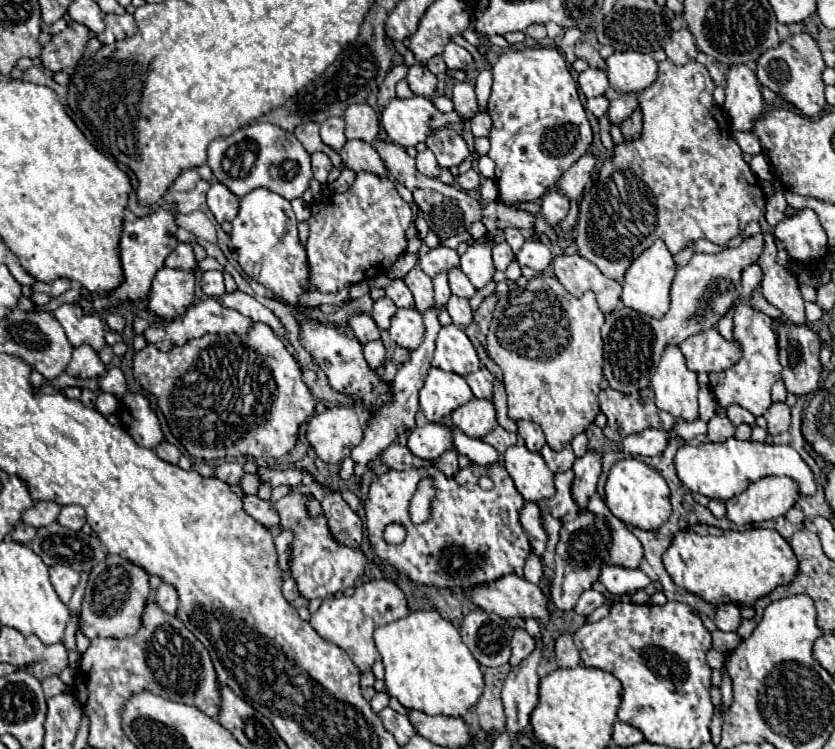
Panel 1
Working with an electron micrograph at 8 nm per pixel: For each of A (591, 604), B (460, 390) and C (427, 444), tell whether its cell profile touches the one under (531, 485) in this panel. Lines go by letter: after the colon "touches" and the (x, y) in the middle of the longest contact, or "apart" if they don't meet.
A: apart
B: apart
C: apart

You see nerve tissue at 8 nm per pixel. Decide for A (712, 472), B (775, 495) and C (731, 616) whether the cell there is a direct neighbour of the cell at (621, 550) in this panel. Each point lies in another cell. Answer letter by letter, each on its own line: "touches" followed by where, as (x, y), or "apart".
A: apart
B: apart
C: apart

